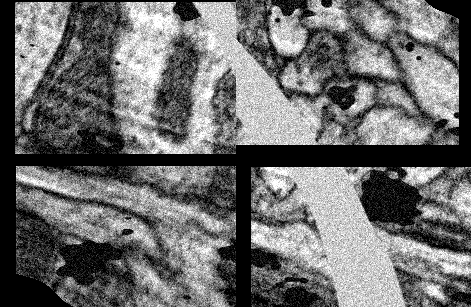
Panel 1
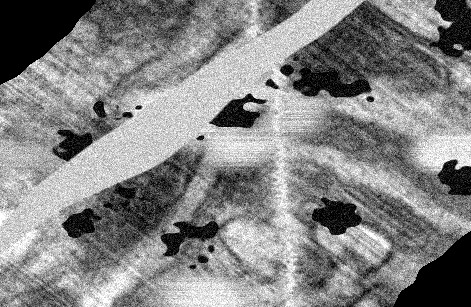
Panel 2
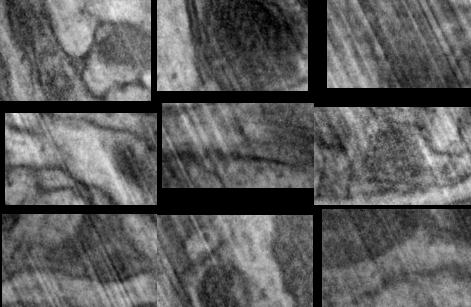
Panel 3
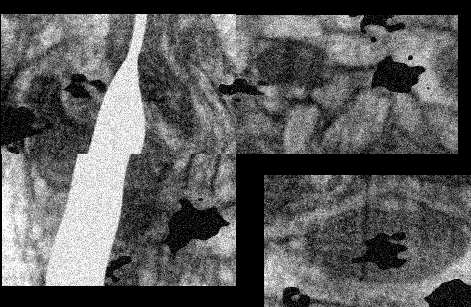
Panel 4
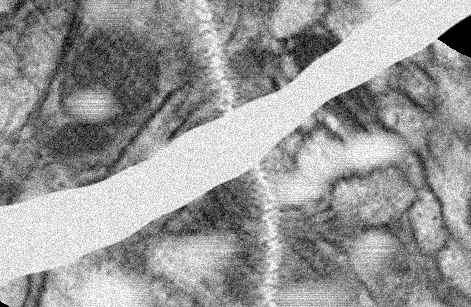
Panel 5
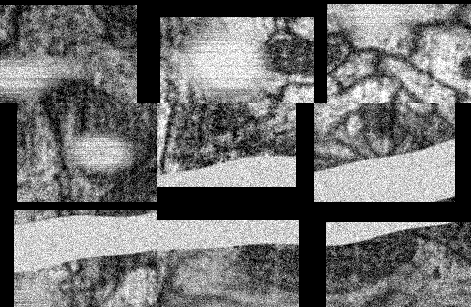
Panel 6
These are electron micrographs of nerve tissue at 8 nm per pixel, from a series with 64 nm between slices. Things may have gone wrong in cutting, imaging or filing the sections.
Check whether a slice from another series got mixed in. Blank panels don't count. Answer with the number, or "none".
none

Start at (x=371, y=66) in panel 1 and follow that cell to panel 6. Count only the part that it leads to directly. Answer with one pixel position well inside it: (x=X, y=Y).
(x=394, y=39)

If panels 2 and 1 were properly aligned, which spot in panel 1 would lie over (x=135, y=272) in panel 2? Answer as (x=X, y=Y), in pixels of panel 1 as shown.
(x=397, y=237)

